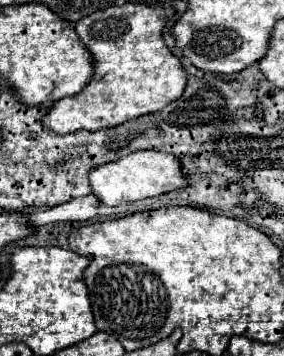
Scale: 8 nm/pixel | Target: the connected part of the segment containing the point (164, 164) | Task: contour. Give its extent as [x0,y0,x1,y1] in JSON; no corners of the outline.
[90,151,190,205]

